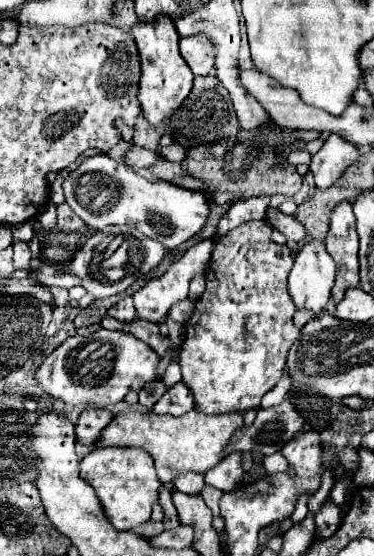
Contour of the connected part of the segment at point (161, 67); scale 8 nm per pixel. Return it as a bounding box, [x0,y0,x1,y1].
[132,17,194,129]

